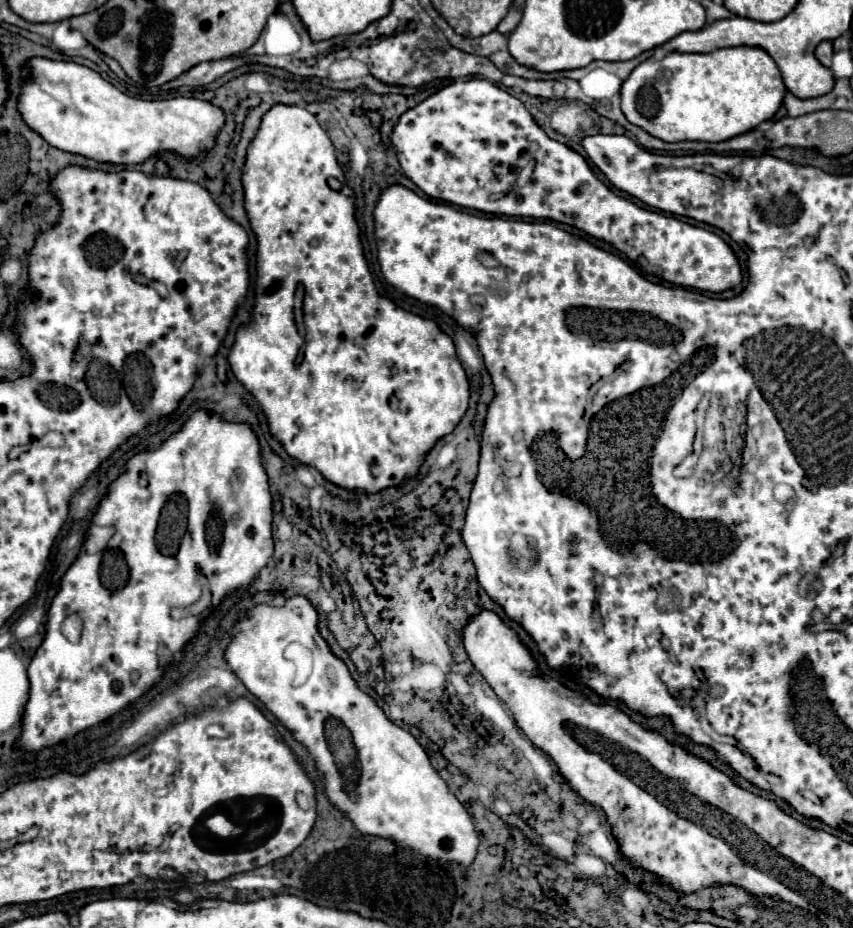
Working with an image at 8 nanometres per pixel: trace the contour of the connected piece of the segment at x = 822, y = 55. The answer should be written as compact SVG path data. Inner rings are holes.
M822 41L822 43L816 47L814 55L816 55L816 59L818 59L822 65L830 67L830 59L832 59L832 43L830 43L830 41Z

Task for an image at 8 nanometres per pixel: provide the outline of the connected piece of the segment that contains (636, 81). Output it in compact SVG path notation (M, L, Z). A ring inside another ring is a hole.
M726 47L712 53L668 53L662 61L640 63L622 85L626 119L662 141L726 141L772 119L782 105L786 85L774 59L760 47Z

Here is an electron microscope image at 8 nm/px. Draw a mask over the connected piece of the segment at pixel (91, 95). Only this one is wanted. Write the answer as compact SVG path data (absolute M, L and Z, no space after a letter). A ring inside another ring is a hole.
M30 59L24 69L26 85L18 99L18 109L30 129L36 129L52 147L82 155L98 163L112 165L140 165L150 157L170 151L182 159L196 159L210 153L216 145L216 137L226 125L226 115L220 107L200 101L194 97L174 97L166 101L144 101L134 99L118 91L112 83L104 81L96 71L76 65L72 61L52 61L52 59Z

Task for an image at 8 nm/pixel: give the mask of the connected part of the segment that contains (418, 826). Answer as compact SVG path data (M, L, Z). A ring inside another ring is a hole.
M292 597L286 601L284 607L258 605L248 613L246 619L234 625L234 635L226 649L226 661L230 669L240 677L240 681L246 685L246 689L260 703L264 703L264 707L294 735L298 743L302 743L310 751L312 759L316 761L316 769L322 777L324 793L328 801L356 827L356 831L360 831L362 835L390 839L398 847L412 849L436 863L454 861L464 871L468 871L468 867L476 859L480 845L472 817L468 815L464 805L456 799L456 795L448 791L444 779L434 771L422 745L406 729L388 721L384 711L366 693L362 693L356 687L354 679L348 673L348 667L338 657L332 655L326 641L320 637L316 629L316 621L318 621L316 609L304 597ZM328 717L336 717L344 721L344 725L350 729L354 737L354 745L362 763L362 777L360 777L360 785L356 787L358 793L356 799L350 799L350 795L344 793L340 785L340 775L332 761L332 753L324 737L324 721Z

